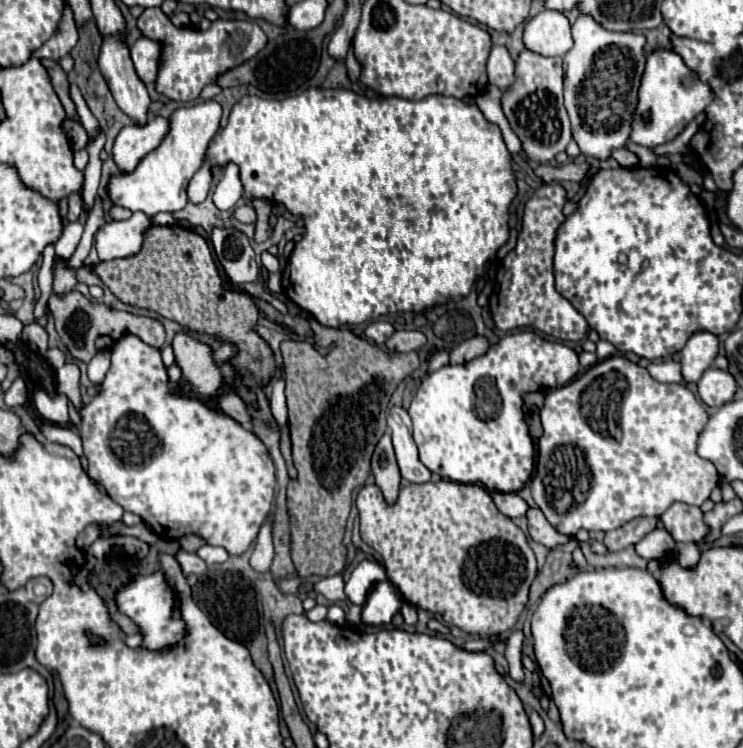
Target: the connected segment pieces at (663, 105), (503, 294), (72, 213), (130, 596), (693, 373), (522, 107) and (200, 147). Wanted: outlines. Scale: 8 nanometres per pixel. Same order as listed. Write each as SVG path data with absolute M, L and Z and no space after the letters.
M670 48L648 52L644 78L640 78L640 94L638 94L636 114L632 120L630 140L646 148L654 148L658 144L674 140L700 112L706 110L712 98L714 94L708 82L700 82L700 74L688 70L680 54L676 54Z
M558 183L542 184L532 198L524 206L524 218L522 218L522 230L518 234L518 242L512 252L508 252L500 264L498 270L498 304L492 306L492 318L496 328L500 330L514 330L522 326L532 326L536 330L542 330L554 338L560 340L582 340L588 334L588 322L586 318L554 288L554 272L552 272L552 256L554 256L554 236L556 228L564 222L564 208L566 202L566 192Z
M72 192L72 194L68 196L68 220L70 220L70 222L78 218L78 214L81 212L81 202L80 192Z
M162 570L156 574L150 574L150 576L136 576L134 582L124 586L116 594L116 604L118 604L120 612L130 616L138 624L140 632L144 634L144 642L142 642L144 648L160 650L160 648L176 644L180 638L184 638L184 622L180 618L180 612L174 610L174 594L172 594L170 586L166 584Z
M700 330L688 338L686 346L682 348L682 376L686 382L698 382L702 372L712 366L718 354L718 338L716 334L708 334Z
M522 50L516 58L514 84L502 90L502 110L508 118L510 128L522 142L522 152L532 162L550 162L558 152L566 150L568 142L572 140L568 112L564 110L562 80L564 72L560 56L544 58L530 50Z
M198 102L194 106L178 108L172 114L172 126L162 144L146 154L132 174L118 172L110 176L106 194L114 206L122 206L128 210L140 210L148 216L156 216L158 212L178 212L186 206L186 184L200 170L206 160L206 152L210 140L218 132L222 108L218 102Z

